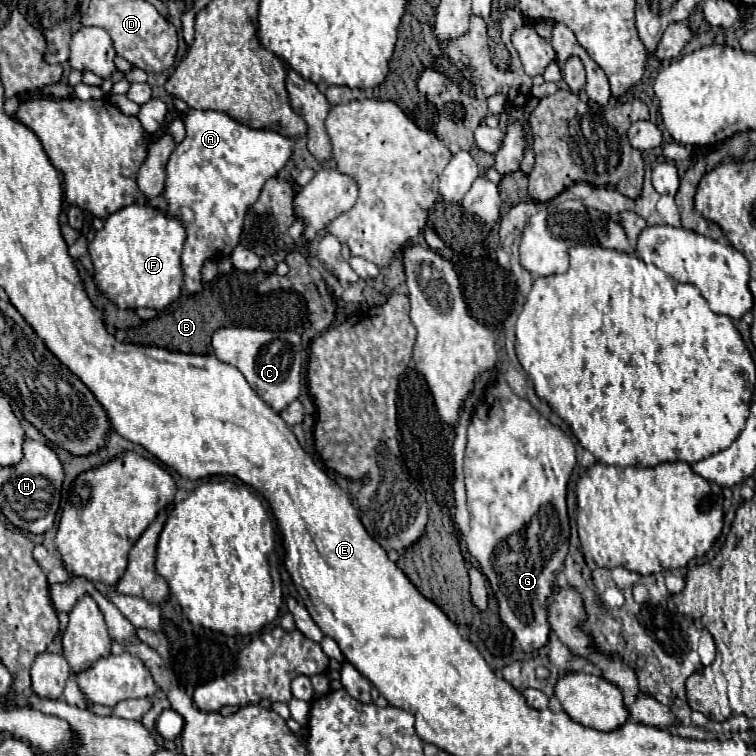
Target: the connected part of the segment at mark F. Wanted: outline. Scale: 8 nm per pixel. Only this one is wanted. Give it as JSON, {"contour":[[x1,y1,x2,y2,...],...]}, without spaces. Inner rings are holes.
{"contour":[[131,204,111,214,89,244,97,286,119,308,161,310,179,298,183,288,181,248,185,228,175,216,167,216,149,204]]}

